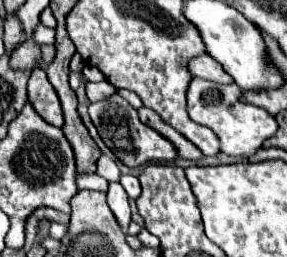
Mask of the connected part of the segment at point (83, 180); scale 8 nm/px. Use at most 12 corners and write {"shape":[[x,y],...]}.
{"shape":[[79,174],[77,188],[107,190],[107,180],[99,174]]}

